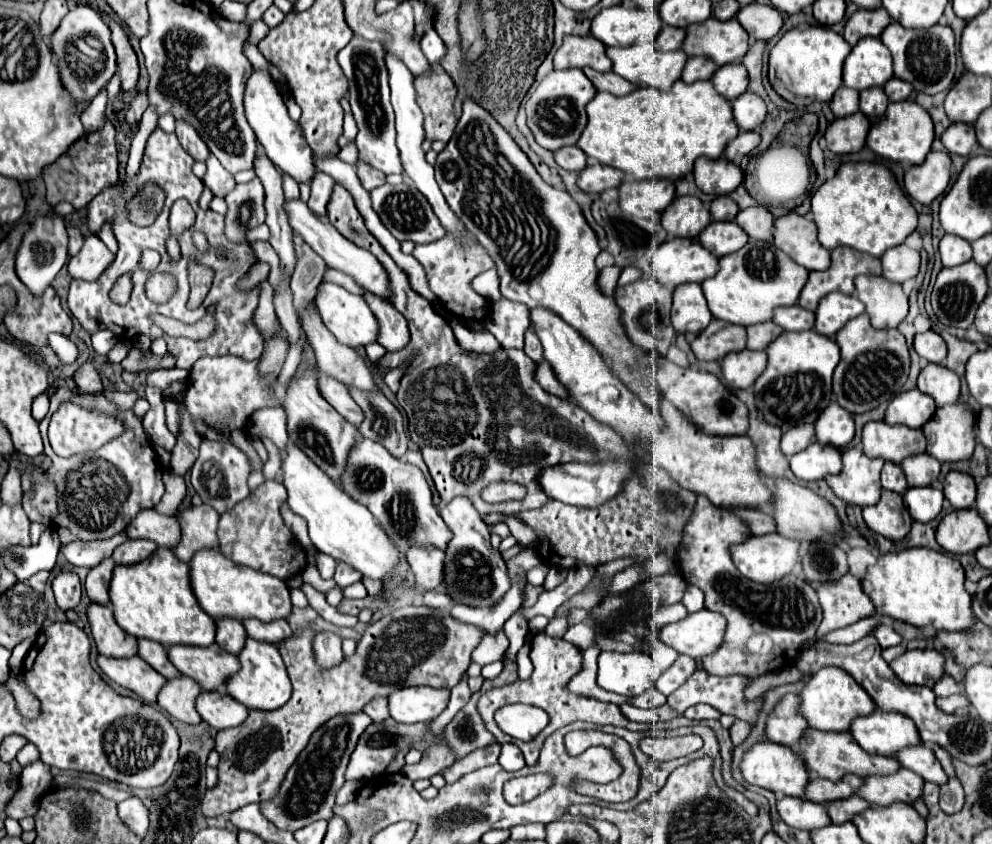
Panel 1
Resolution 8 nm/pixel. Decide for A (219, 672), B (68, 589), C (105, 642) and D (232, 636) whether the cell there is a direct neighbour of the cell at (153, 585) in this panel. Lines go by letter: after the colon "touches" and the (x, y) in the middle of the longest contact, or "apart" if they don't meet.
A: touches (191, 645)
B: apart
C: touches (119, 625)
D: touches (215, 632)

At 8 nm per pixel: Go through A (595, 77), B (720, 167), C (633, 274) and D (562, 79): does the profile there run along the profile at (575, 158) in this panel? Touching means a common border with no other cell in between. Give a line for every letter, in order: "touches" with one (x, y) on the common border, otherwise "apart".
A: apart
B: apart
C: apart
D: touches (565, 146)

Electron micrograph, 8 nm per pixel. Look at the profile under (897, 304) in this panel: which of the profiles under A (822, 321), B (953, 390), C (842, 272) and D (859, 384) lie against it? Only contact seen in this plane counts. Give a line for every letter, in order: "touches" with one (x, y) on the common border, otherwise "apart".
A: touches (861, 301)
B: apart
C: touches (862, 274)
D: touches (876, 327)

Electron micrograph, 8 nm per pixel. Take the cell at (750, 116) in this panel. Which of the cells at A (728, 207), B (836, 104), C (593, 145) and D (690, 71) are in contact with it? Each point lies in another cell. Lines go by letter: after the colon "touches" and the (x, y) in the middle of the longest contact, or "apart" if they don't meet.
A: apart
B: apart
C: touches (734, 117)
D: apart

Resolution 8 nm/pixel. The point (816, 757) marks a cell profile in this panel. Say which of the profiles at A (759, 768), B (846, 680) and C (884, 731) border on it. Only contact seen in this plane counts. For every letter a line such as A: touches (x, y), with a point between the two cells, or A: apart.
A: touches (804, 762)
B: touches (829, 731)
C: touches (865, 749)

